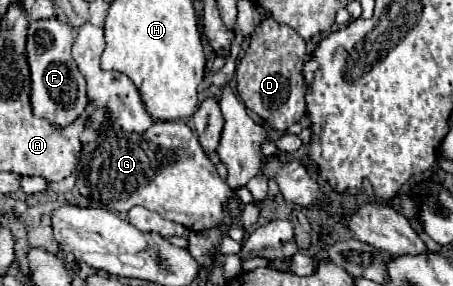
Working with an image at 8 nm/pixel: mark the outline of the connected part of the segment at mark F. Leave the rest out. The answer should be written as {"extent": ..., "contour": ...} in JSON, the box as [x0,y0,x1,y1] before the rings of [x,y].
{"extent":[26,18,88,126],"contour":[[[58,18],[30,22],[26,58],[30,66],[30,78],[32,78],[32,92],[30,92],[32,110],[36,116],[44,116],[58,126],[72,124],[78,116],[82,116],[88,104],[86,80],[80,74],[70,54],[72,42],[74,42],[74,30],[68,24],[60,22]]]}

